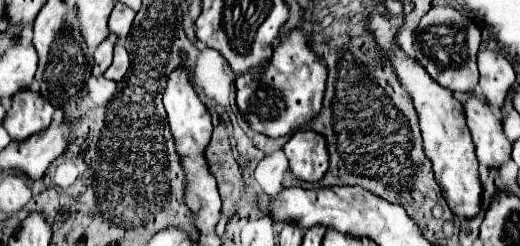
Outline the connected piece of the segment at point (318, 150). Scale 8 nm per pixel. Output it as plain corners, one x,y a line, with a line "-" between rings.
296,131
282,149
290,161
290,171
302,181
320,181
328,169
328,149
326,139
314,131

